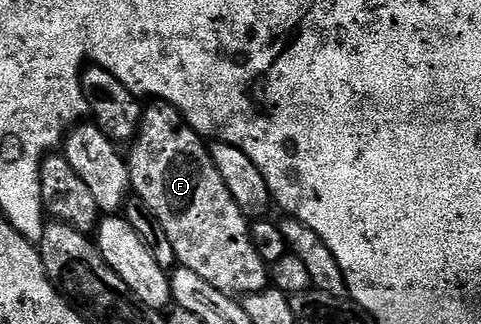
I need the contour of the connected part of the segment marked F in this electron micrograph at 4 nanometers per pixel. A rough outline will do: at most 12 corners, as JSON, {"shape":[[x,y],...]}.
{"shape":[[143,109],[134,195],[176,261],[232,298],[269,266],[204,137]]}

